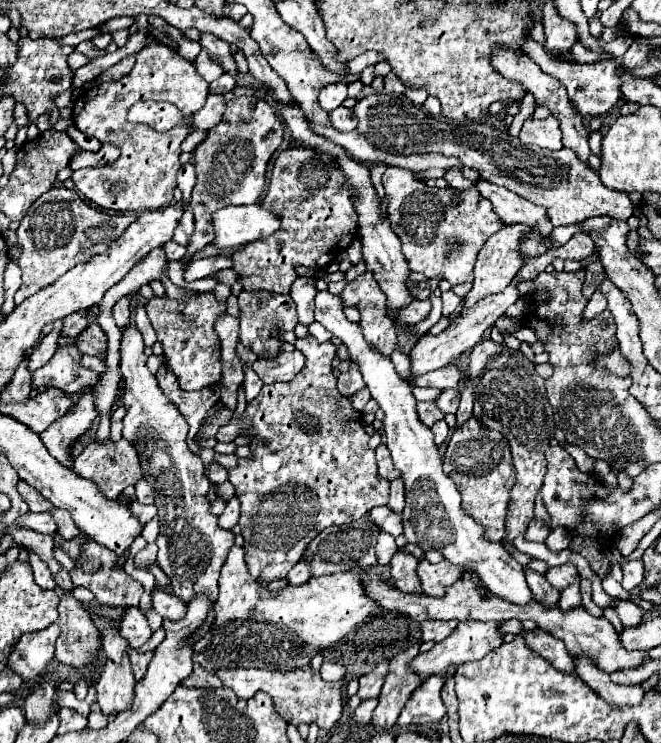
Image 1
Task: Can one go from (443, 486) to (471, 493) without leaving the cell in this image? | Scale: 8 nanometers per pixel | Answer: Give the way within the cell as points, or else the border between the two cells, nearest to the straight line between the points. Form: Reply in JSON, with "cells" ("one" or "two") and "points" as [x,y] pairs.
{"cells":"two","points":[[443,458],[444,472],[456,483],[461,494],[461,505],[465,513],[485,528],[485,537],[488,540],[492,542],[502,541]]}

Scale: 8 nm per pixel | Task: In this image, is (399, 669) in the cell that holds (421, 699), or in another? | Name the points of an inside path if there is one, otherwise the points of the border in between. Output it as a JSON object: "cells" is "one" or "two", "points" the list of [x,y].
{"cells":"two","points":[[396,728],[397,719],[402,708],[404,708],[410,696],[412,696],[414,690],[423,684],[423,681]]}

